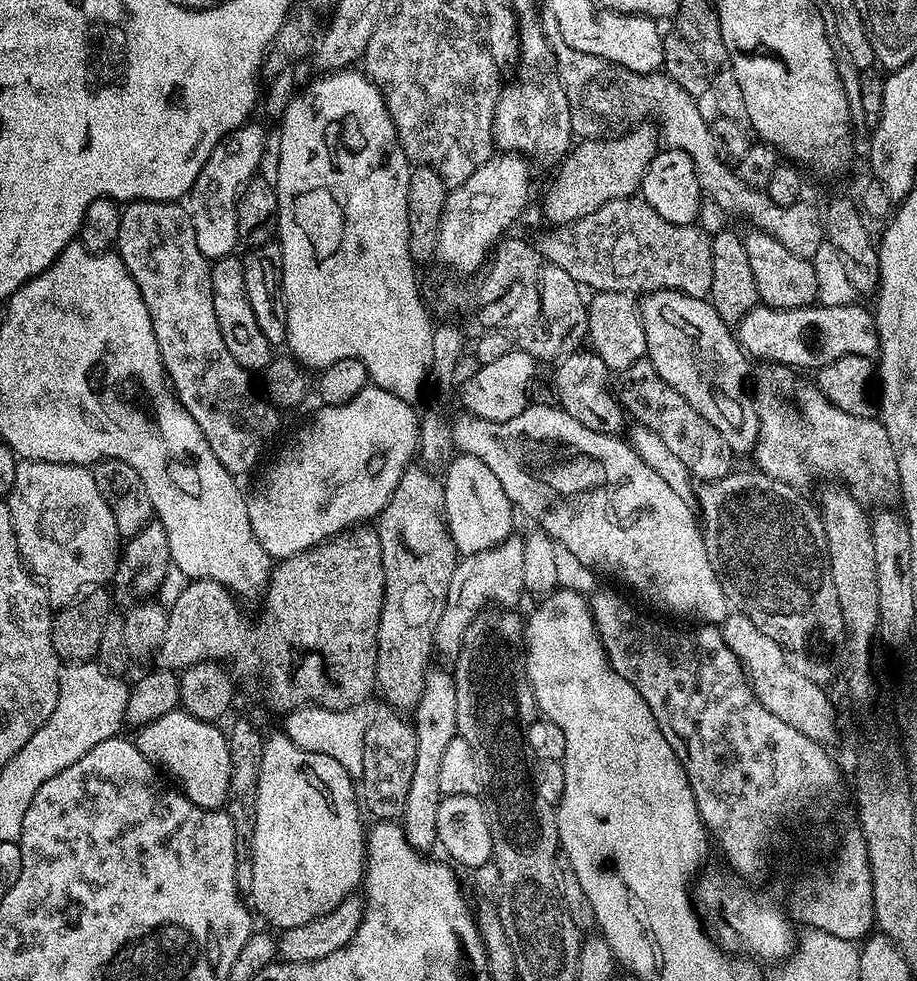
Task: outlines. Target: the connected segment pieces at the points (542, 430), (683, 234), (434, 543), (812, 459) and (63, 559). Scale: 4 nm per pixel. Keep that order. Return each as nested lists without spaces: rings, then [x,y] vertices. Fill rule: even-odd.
[[[530,404],[514,418],[498,423],[464,412],[451,421],[450,430],[453,449],[478,458],[478,462],[486,462],[494,478],[502,482],[502,490],[506,490],[506,498],[513,509],[517,513],[525,512],[539,531],[552,537],[582,567],[613,576],[629,584],[650,603],[676,616],[689,616],[696,620],[692,622],[720,626],[730,615],[728,599],[706,555],[704,534],[693,505],[678,498],[678,494],[674,494],[674,490],[670,490],[670,486],[666,486],[666,482],[662,482],[662,478],[658,478],[642,458],[638,458],[627,439],[587,430],[570,414],[552,404]]]
[[[639,195],[607,201],[592,214],[547,230],[538,243],[539,252],[592,292],[627,292],[640,296],[673,289],[700,299],[709,294],[713,277],[711,235],[697,224],[666,221]]]
[[[410,466],[402,474],[390,502],[378,517],[375,529],[382,546],[384,570],[384,601],[376,647],[376,688],[384,695],[383,703],[401,714],[407,713],[407,708],[408,711],[415,710],[422,698],[426,674],[433,663],[438,618],[442,618],[442,606],[446,606],[446,594],[450,590],[450,574],[454,574],[458,559],[456,543],[442,511],[444,485],[437,477],[436,480],[432,477],[435,475],[427,467],[416,467]]]
[[[777,362],[769,363],[768,368],[764,368],[760,372],[760,377],[754,380],[754,399],[756,402],[756,413],[760,419],[760,433],[756,439],[756,447],[754,449],[754,457],[756,456],[755,467],[761,472],[765,472],[767,476],[778,478],[782,482],[793,486],[805,486],[812,480],[812,476],[833,476],[833,481],[839,482],[843,487],[852,493],[855,500],[863,502],[865,505],[880,504],[882,506],[886,500],[897,499],[900,491],[900,475],[898,474],[898,458],[894,454],[894,446],[890,446],[890,434],[886,434],[886,426],[881,424],[879,419],[872,416],[855,416],[854,414],[846,414],[844,410],[838,410],[838,406],[834,406],[828,401],[816,387],[815,383],[799,380],[797,373],[793,371],[787,364],[779,364]]]
[[[20,460],[16,465],[12,491],[6,497],[8,513],[12,515],[12,525],[16,535],[16,545],[20,551],[20,559],[24,562],[24,567],[31,575],[38,578],[43,584],[44,591],[48,593],[48,602],[52,606],[63,606],[72,604],[81,596],[107,585],[116,574],[116,563],[120,560],[120,549],[122,547],[122,537],[118,526],[114,526],[114,514],[110,514],[110,506],[106,506],[106,498],[98,494],[98,485],[94,483],[91,471],[87,467],[78,464],[55,464],[54,462],[38,462],[37,460]]]

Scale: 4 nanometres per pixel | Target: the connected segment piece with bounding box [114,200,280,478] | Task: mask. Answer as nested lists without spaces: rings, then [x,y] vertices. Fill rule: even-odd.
[[[133,200],[125,203],[120,213],[118,238],[116,239],[114,248],[130,274],[130,278],[134,280],[138,286],[138,290],[142,294],[142,302],[146,304],[150,322],[154,326],[154,338],[158,338],[158,350],[162,354],[164,370],[168,373],[168,383],[172,391],[176,394],[176,400],[184,407],[186,414],[190,414],[190,418],[194,418],[194,422],[198,422],[198,430],[202,430],[206,442],[210,442],[210,450],[214,450],[218,462],[222,462],[222,466],[226,466],[226,470],[231,472],[233,476],[237,478],[243,477],[243,472],[250,471],[259,462],[260,455],[263,454],[264,447],[268,444],[268,439],[275,434],[280,420],[276,417],[278,415],[277,409],[259,391],[256,393],[252,389],[253,377],[245,368],[238,366],[238,362],[234,362],[230,350],[226,350],[226,342],[222,342],[222,330],[218,330],[218,318],[214,318],[212,269],[209,260],[202,254],[202,250],[198,250],[198,242],[194,238],[194,226],[188,217],[187,207],[183,203],[170,200]]]

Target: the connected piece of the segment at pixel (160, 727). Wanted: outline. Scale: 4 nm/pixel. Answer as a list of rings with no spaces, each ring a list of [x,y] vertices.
[[[177,710],[170,714],[162,714],[154,722],[143,725],[134,736],[136,749],[146,757],[158,770],[169,772],[190,802],[203,808],[225,807],[230,786],[230,750],[228,737],[219,732],[216,724],[207,724],[194,718],[189,712]]]

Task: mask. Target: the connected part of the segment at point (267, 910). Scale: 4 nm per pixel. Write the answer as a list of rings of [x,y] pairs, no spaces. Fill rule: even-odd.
[[[283,734],[265,739],[258,778],[256,825],[250,841],[254,870],[250,900],[254,908],[256,903],[255,911],[260,911],[273,924],[273,929],[302,926],[334,910],[361,887],[366,871],[366,824],[360,821],[360,808],[362,812],[354,777],[342,770],[334,758],[308,752]]]

